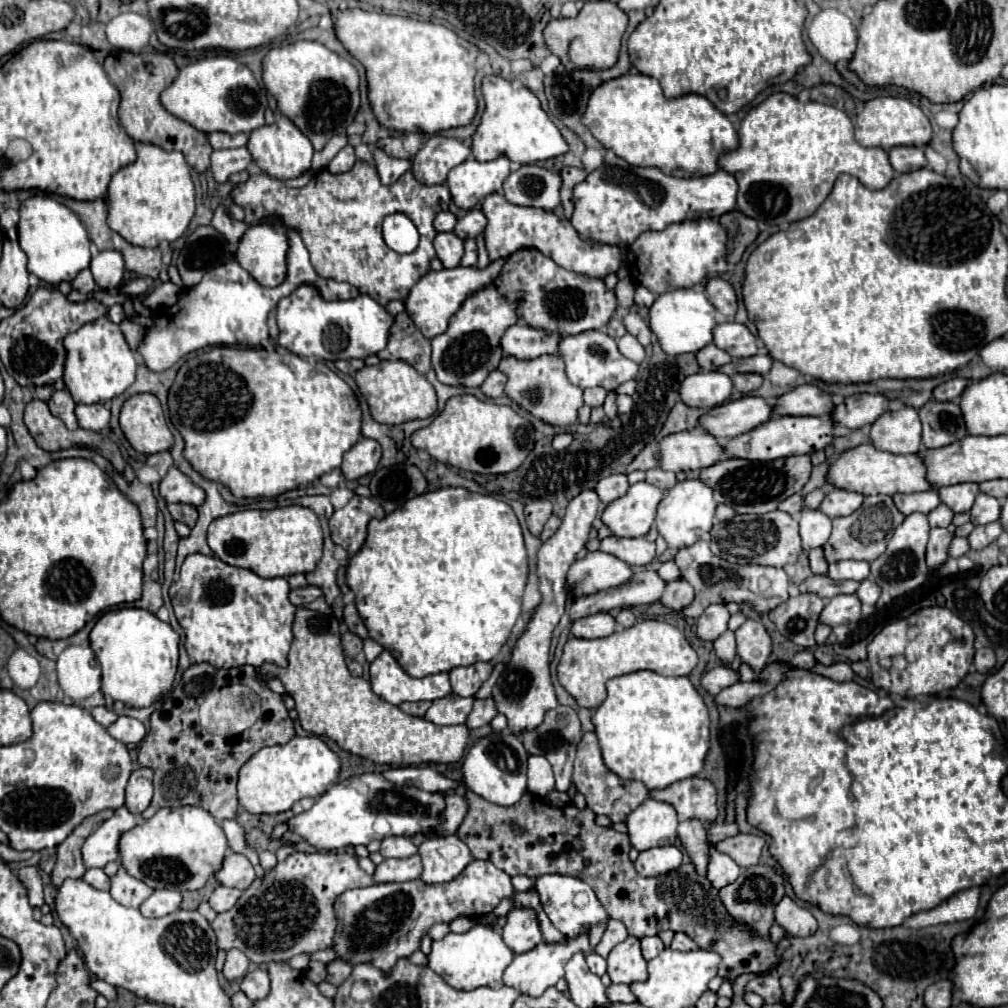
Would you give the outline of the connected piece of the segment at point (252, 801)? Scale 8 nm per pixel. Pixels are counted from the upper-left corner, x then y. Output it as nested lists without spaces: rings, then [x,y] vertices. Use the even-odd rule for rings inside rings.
[[[315,735],[293,737],[285,745],[271,745],[257,751],[243,763],[237,781],[237,797],[249,813],[283,813],[303,797],[319,797],[339,775],[339,757]]]

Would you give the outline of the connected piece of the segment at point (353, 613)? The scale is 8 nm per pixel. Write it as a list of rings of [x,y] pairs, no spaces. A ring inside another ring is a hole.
[[[353,603],[345,605],[345,609],[343,609],[343,621],[345,621],[347,629],[353,631],[355,635],[359,635],[361,639],[367,637],[367,629],[365,629],[365,625],[363,625],[363,621],[361,621],[361,617],[359,617],[359,613],[357,613],[357,609],[355,609]]]

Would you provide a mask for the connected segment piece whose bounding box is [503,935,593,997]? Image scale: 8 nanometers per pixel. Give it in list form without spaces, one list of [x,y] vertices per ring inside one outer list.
[[[579,935],[575,939],[565,939],[561,943],[539,943],[535,949],[515,955],[515,959],[511,961],[511,965],[505,969],[503,973],[503,983],[507,987],[517,989],[521,995],[529,995],[529,997],[539,997],[547,987],[553,987],[565,973],[565,963],[573,957],[573,953],[583,951],[585,955],[589,955],[593,951],[593,947],[589,945],[587,935]]]

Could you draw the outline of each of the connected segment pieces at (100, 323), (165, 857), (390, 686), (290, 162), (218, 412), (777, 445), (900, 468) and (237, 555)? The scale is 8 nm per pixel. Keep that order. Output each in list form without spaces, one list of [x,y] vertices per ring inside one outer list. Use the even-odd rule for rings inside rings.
[[[107,315],[85,323],[75,333],[65,337],[65,387],[69,389],[75,403],[105,403],[115,395],[123,393],[135,381],[137,361],[129,349],[119,325],[109,321]]]
[[[163,807],[151,819],[141,821],[133,831],[125,831],[119,843],[119,861],[125,871],[153,889],[195,891],[221,867],[227,851],[227,837],[221,825],[201,807]]]
[[[383,651],[369,669],[373,691],[391,705],[405,701],[435,701],[451,693],[447,673],[435,673],[421,679],[409,677],[389,651]]]
[[[279,115],[273,125],[263,125],[259,129],[255,129],[249,135],[247,149],[253,155],[255,165],[263,173],[267,173],[267,175],[271,175],[275,179],[281,179],[281,181],[299,177],[305,171],[309,171],[309,167],[311,167],[311,157],[313,157],[313,145],[311,145],[311,141],[283,115]]]
[[[211,347],[207,351],[201,351],[197,357],[189,359],[177,373],[175,383],[169,389],[169,419],[173,427],[181,433],[185,441],[185,459],[193,463],[193,469],[209,481],[217,481],[225,485],[235,497],[275,497],[285,491],[305,487],[307,483],[317,481],[321,475],[333,471],[335,467],[341,465],[343,453],[349,451],[361,437],[361,407],[351,391],[351,387],[335,373],[331,371],[323,361],[315,359],[305,359],[299,357],[287,349],[275,349],[267,351],[263,347],[253,347],[253,349],[243,349],[243,347]]]
[[[775,417],[769,419],[769,423],[761,423],[761,427],[747,431],[745,435],[727,439],[725,455],[735,459],[749,459],[749,461],[773,461],[779,457],[813,453],[825,449],[833,441],[831,429],[833,429],[833,421],[829,417]]]
[[[871,443],[847,449],[839,457],[835,457],[827,471],[827,483],[837,489],[855,491],[861,495],[895,495],[931,489],[931,485],[925,481],[925,465],[917,455],[895,455],[887,451],[877,451]]]
[[[289,505],[271,511],[247,509],[215,519],[209,525],[209,547],[221,561],[251,569],[259,577],[289,577],[315,569],[323,549],[323,531],[317,515],[301,505]]]

